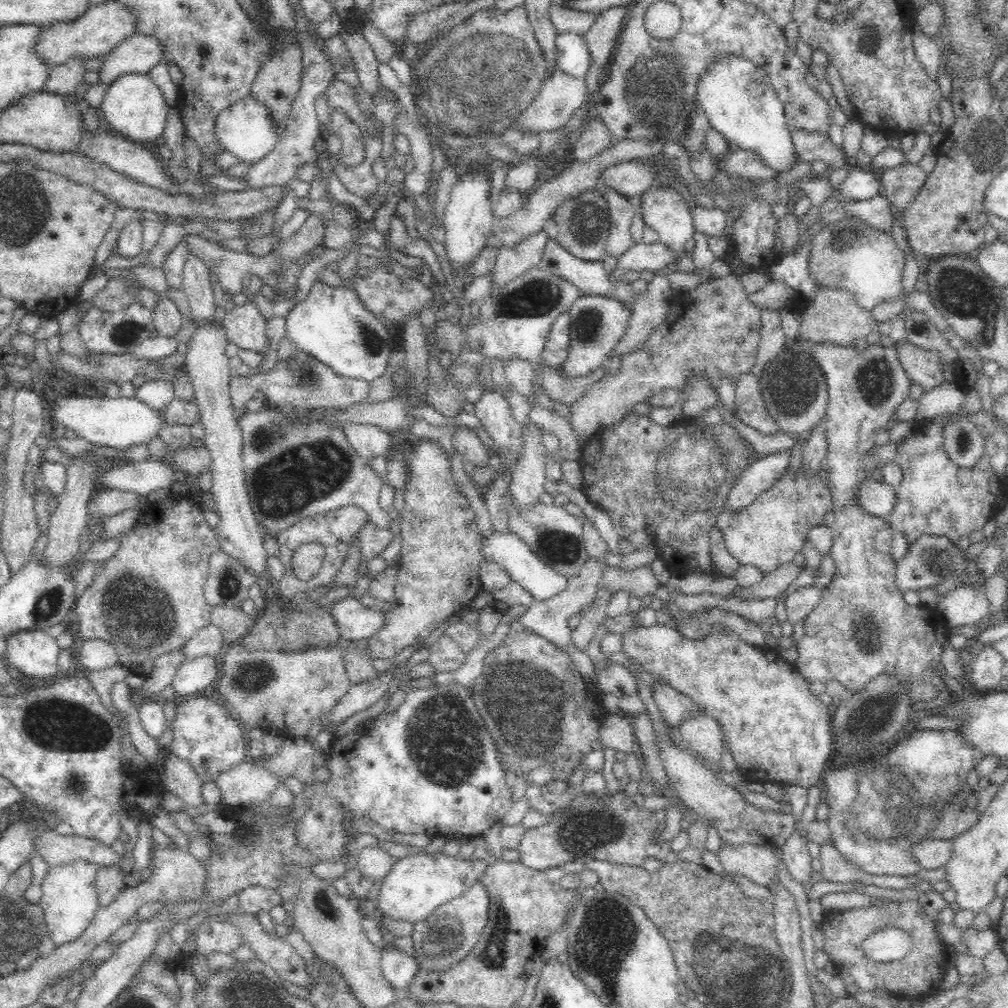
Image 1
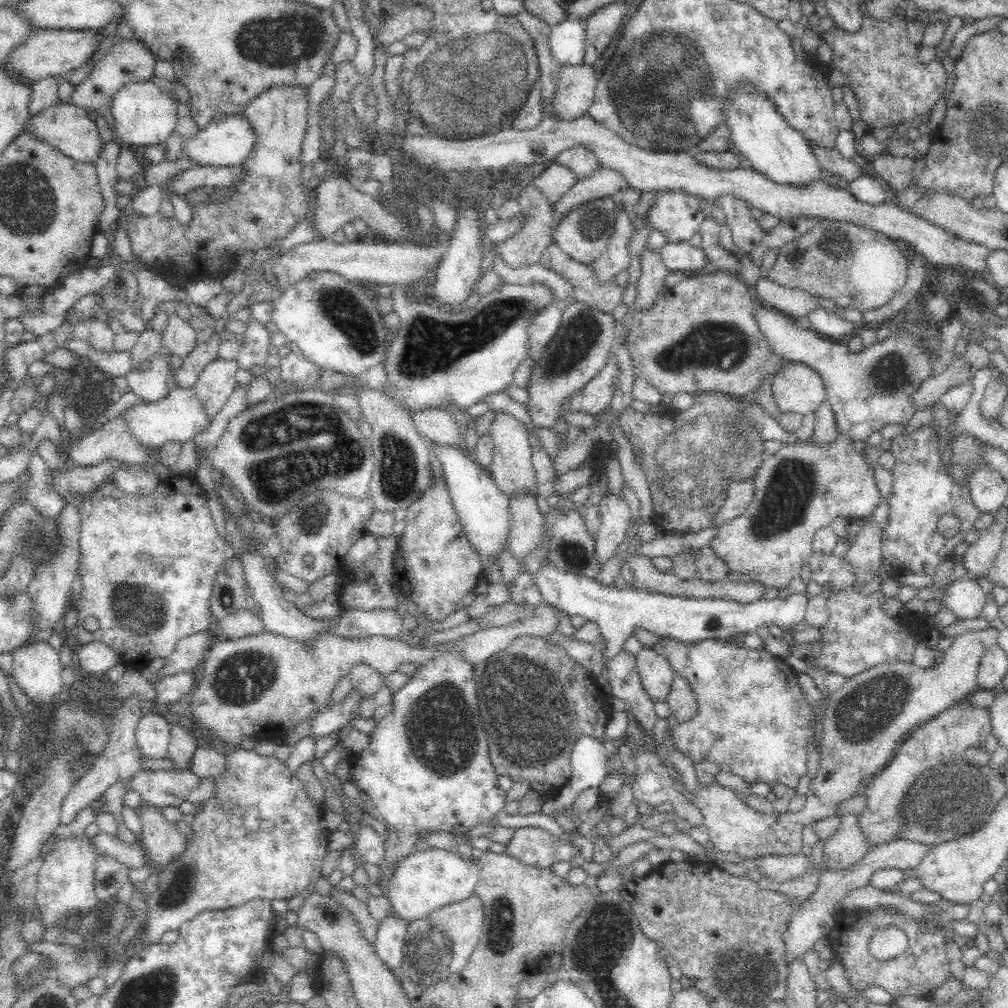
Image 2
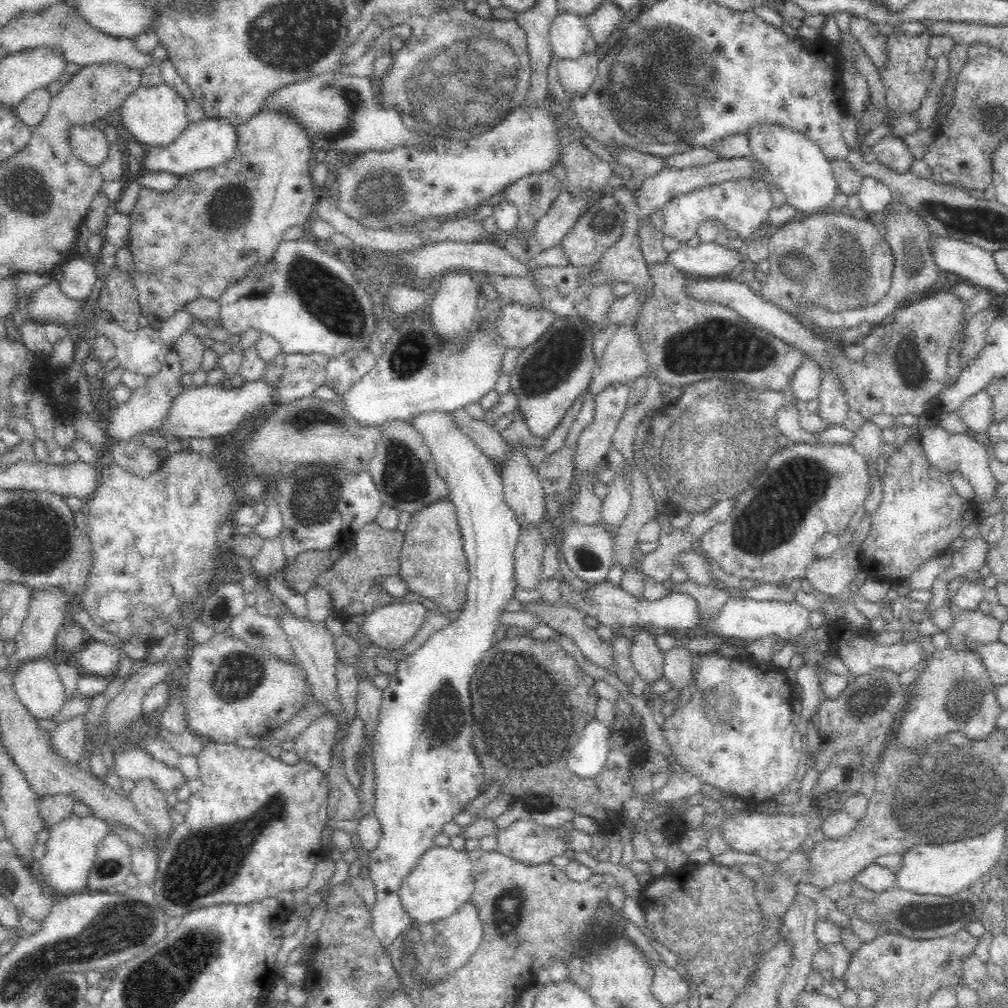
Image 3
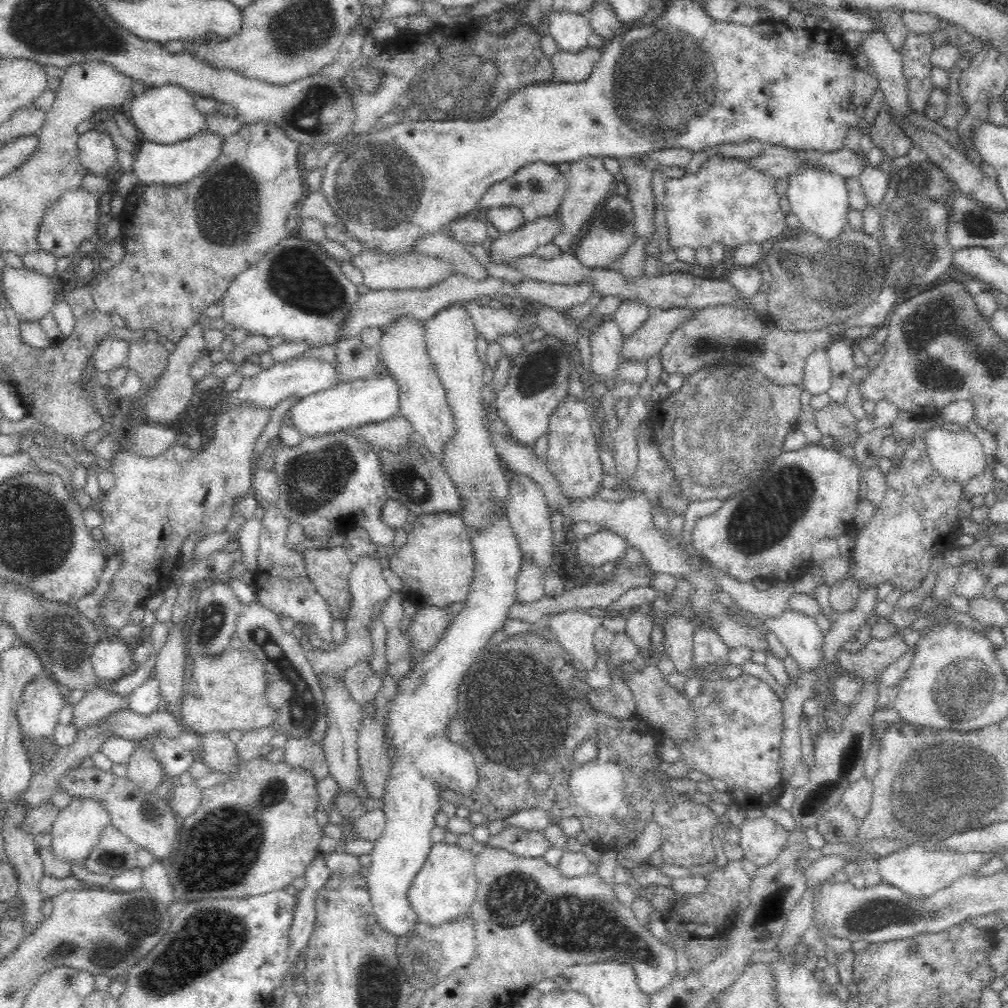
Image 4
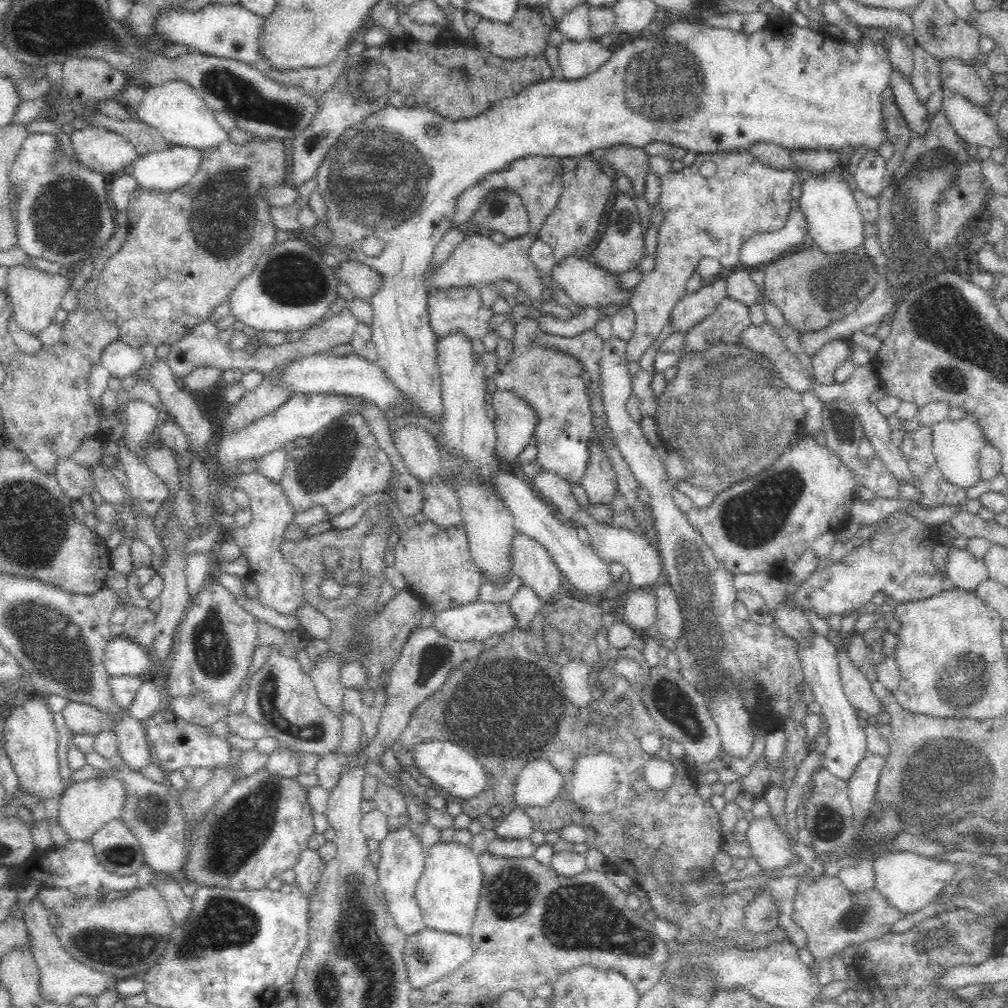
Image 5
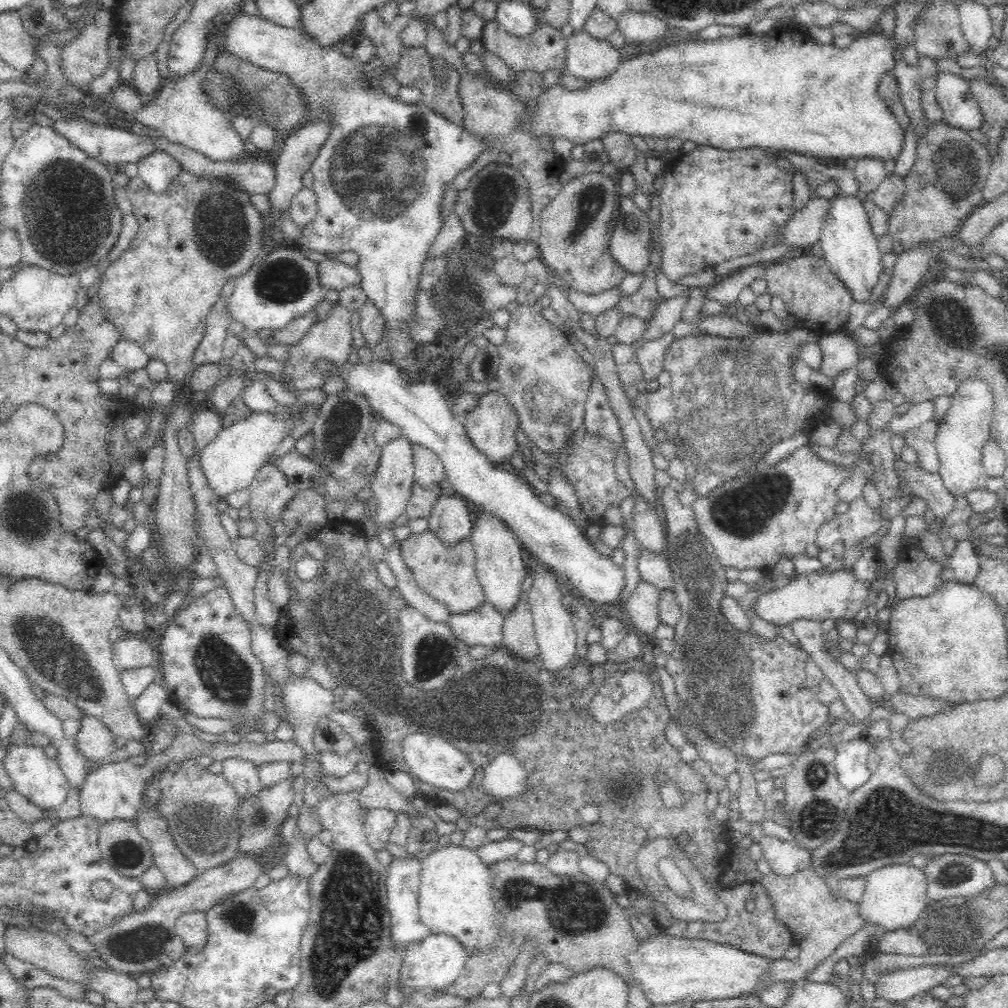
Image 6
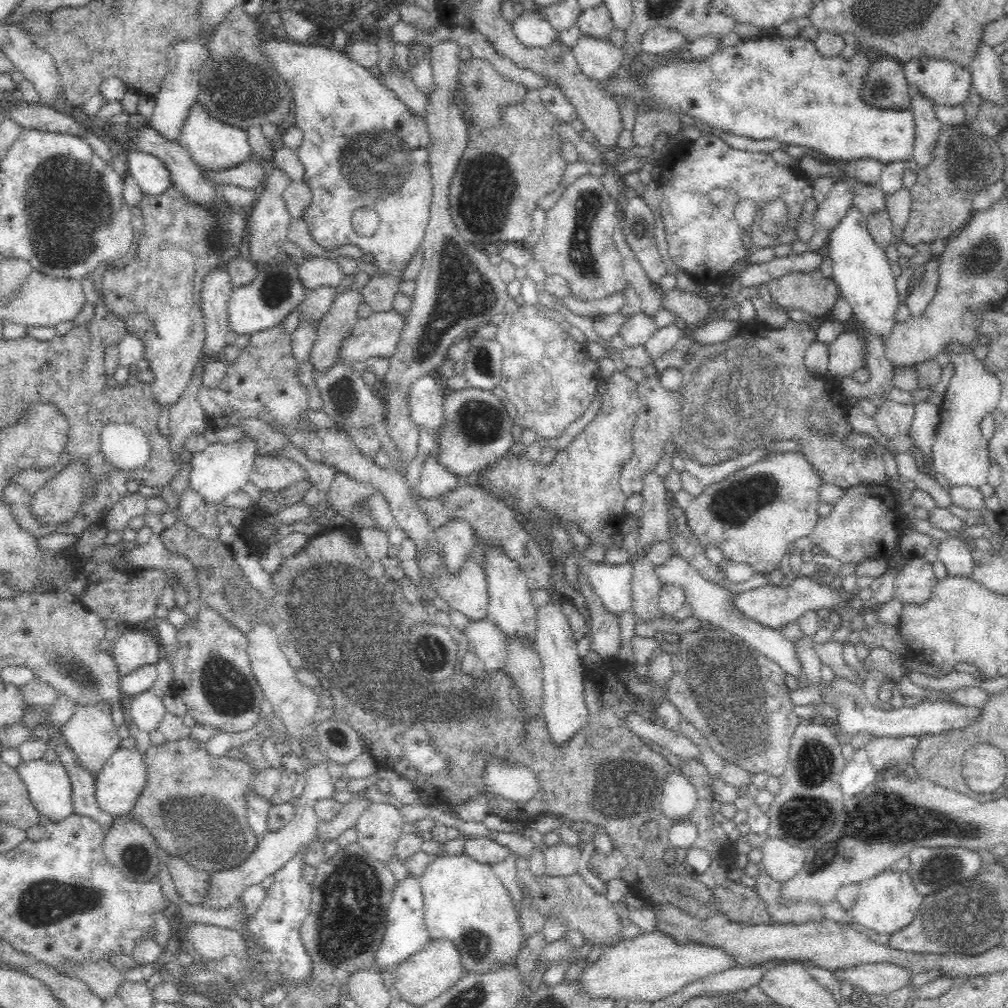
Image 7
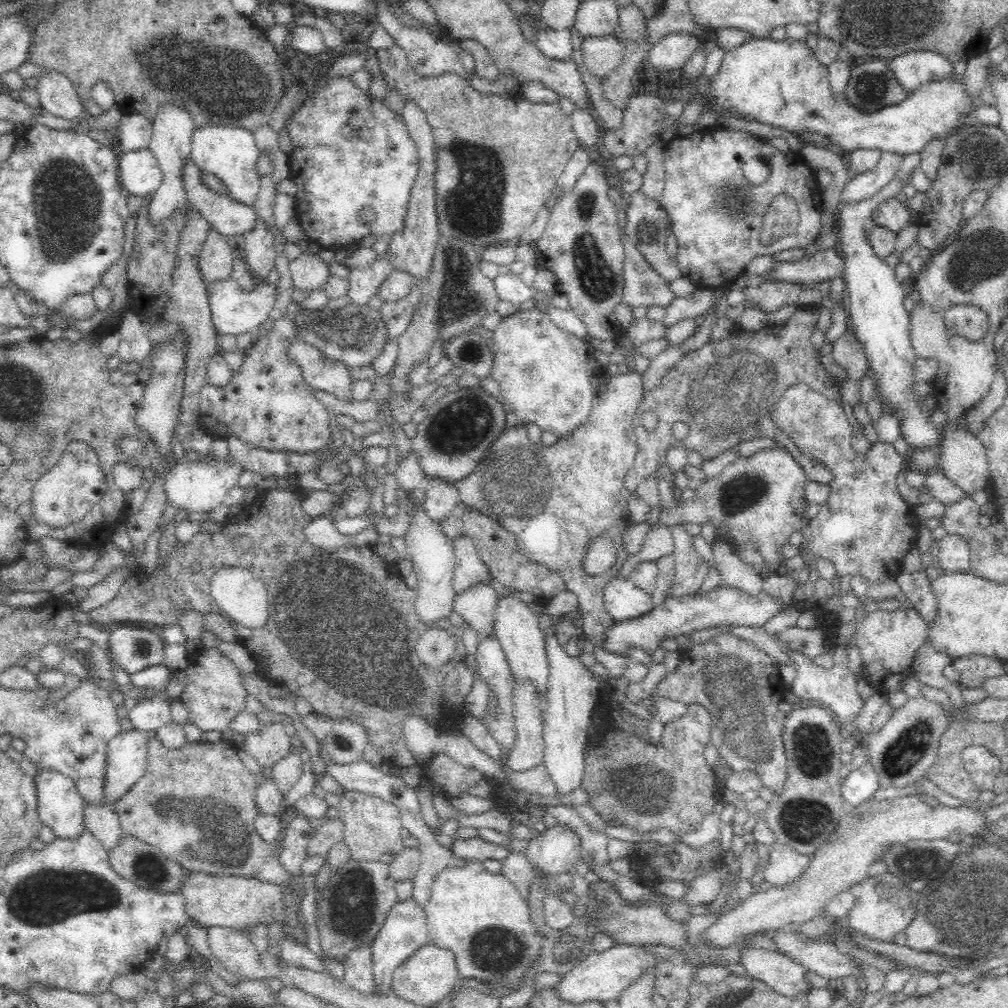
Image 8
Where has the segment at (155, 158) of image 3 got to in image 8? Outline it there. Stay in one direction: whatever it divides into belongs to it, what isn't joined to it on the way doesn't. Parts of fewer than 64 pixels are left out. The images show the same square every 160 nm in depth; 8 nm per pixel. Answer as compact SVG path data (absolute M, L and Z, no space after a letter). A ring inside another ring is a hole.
M146 148L119 154L118 179L125 194L146 197L162 182L154 155Z

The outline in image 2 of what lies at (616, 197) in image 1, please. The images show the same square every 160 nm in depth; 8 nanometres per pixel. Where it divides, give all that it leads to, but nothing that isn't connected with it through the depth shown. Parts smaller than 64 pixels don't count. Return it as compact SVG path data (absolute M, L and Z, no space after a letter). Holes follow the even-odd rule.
M618 208L608 248L594 262L588 264L595 280L601 284L616 282L616 276L628 268L631 260L628 248L632 234L634 229L631 227L628 215L624 209Z

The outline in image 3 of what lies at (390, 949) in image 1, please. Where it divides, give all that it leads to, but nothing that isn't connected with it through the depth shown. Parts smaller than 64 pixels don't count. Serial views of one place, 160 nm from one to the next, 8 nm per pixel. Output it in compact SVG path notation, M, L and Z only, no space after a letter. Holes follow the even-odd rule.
M430 410L414 416L408 424L428 447L437 473L448 485L450 503L454 506L462 533L463 549L469 568L464 606L458 618L442 630L431 634L428 640L411 655L398 662L398 668L389 675L389 685L383 690L379 722L374 733L371 761L374 767L375 808L381 826L381 839L376 850L370 852L370 868L366 877L376 890L376 902L371 908L372 929L382 945L390 948L413 923L402 907L399 891L401 883L415 870L424 854L433 848L434 837L444 825L452 822L454 815L466 811L478 796L484 793L483 770L472 747L470 732L469 682L490 647L496 643L494 636L500 628L500 616L508 600L516 592L515 550L521 527L514 513L506 505L503 484L496 464L467 434L461 432L453 412Z

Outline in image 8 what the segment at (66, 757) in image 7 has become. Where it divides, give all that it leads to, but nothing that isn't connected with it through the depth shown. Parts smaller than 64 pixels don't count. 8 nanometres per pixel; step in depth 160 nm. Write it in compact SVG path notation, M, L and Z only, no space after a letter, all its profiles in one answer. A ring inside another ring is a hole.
M84 804L84 824L87 832L91 832L94 838L100 842L104 850L112 853L118 847L123 830L119 823L119 818L115 809L107 804Z

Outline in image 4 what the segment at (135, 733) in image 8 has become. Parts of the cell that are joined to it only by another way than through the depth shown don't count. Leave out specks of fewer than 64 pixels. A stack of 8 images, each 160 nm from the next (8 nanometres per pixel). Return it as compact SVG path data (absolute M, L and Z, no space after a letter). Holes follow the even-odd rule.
M72 795L70 804L60 810L51 828L50 833L53 840L51 848L54 855L59 860L66 860L71 866L72 862L85 863L90 852L99 842L103 828L106 828L110 823L110 811L96 795L82 795L81 797Z

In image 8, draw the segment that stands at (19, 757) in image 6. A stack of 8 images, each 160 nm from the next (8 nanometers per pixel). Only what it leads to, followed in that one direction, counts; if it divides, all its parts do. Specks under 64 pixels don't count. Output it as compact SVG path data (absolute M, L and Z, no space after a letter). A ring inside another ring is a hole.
M37 770L33 776L36 781L39 819L48 826L60 841L78 841L84 832L84 799L77 791L71 778L55 770Z

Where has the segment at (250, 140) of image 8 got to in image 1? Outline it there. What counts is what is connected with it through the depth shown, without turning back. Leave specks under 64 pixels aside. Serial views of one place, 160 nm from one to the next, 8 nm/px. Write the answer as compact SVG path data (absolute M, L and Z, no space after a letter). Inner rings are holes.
M124 74L118 80L112 82L111 86L107 87L104 100L100 105L101 112L104 114L106 122L110 124L113 132L124 137L133 143L137 142L154 142L162 137L166 129L166 122L168 119L168 110L172 106L166 103L164 93L158 85L146 74Z

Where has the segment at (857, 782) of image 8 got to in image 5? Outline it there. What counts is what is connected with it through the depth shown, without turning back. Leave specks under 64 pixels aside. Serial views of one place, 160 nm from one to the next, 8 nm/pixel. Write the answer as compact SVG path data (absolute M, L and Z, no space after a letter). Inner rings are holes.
M822 636L816 638L812 648L798 646L802 671L806 686L812 690L815 702L820 705L821 714L827 723L828 746L824 755L823 765L836 778L847 782L852 778L859 762L866 756L867 738L858 721L860 713L851 705L840 680L839 661L836 658L836 648L824 640Z

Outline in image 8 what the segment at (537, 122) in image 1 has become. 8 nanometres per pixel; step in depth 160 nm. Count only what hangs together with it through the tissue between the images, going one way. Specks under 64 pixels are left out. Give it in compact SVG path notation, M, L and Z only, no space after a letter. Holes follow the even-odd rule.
M614 35L584 39L581 49L586 67L596 77L604 79L620 66L626 54L624 45L624 40L617 39Z

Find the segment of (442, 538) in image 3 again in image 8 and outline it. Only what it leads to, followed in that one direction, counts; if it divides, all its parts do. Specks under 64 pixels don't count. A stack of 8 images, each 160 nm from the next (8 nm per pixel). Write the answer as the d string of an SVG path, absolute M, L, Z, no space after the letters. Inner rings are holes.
M477 584L456 594L453 610L477 634L479 642L494 633L495 610L501 596L488 584Z

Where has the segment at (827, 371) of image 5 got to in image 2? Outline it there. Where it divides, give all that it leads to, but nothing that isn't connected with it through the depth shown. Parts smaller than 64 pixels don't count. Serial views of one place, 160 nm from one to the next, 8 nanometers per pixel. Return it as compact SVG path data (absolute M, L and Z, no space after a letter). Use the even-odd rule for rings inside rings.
M788 362L771 385L775 402L783 414L796 412L804 417L815 413L827 399L821 377L801 363Z

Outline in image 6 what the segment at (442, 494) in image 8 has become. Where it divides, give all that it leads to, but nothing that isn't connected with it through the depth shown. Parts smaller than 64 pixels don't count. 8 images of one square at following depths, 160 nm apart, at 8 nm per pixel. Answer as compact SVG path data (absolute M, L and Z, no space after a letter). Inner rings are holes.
M414 445L414 478L422 488L434 485L446 485L446 469L432 450Z

